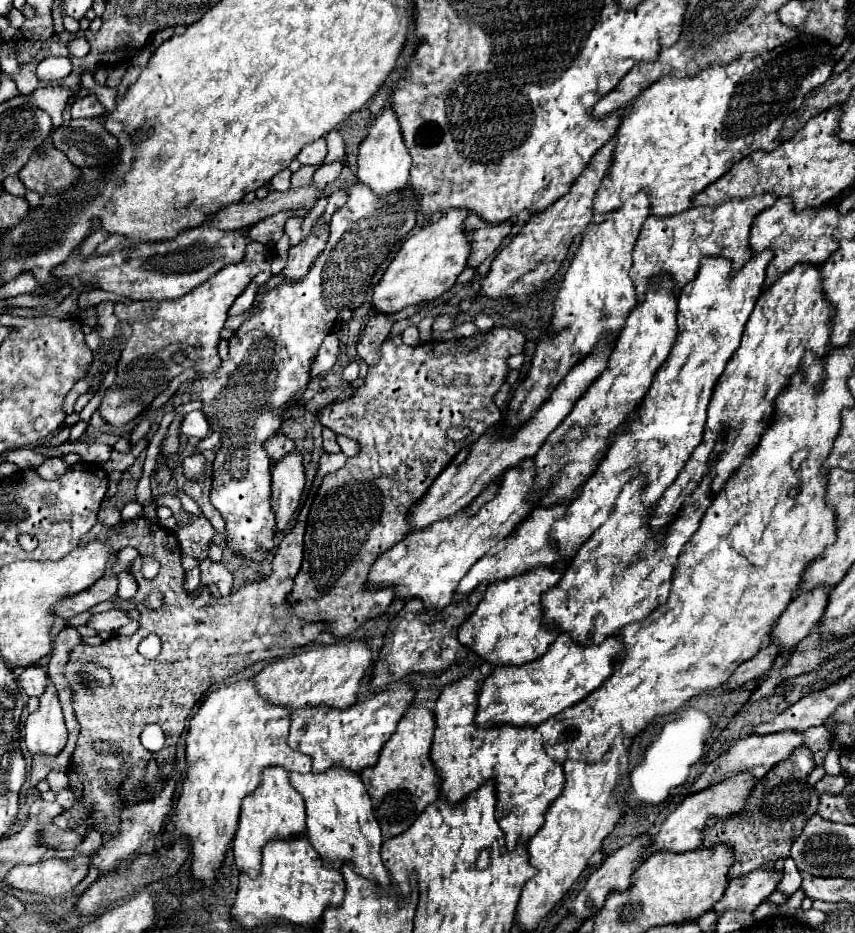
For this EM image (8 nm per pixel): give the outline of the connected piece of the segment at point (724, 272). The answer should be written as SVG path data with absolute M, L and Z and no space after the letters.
M771 250L755 254L735 276L729 276L729 260L703 258L697 278L683 286L677 304L677 340L667 360L655 374L647 396L643 398L639 418L633 420L631 432L623 432L623 436L611 444L607 450L607 460L599 464L595 474L583 486L583 496L571 504L571 512L567 512L567 516L555 524L555 532L551 532L551 536L559 540L559 552L567 552L567 560L559 560L559 564L551 566L553 572L565 572L581 544L599 528L605 518L609 518L615 498L633 476L647 476L641 492L641 504L645 510L651 510L661 494L675 482L675 476L681 472L691 452L701 444L707 404L711 400L715 382L721 376L727 360L739 348L743 328L761 294L765 268L771 256Z

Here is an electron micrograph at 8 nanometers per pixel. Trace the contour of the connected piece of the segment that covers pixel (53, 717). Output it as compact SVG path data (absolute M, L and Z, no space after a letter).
M47 684L39 698L39 710L25 720L25 744L31 754L59 754L67 742L67 728L63 722L57 688Z

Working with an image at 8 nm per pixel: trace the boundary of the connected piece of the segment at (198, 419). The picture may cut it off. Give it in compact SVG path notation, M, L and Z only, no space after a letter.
M201 410L197 412L189 412L181 424L181 434L185 436L197 436L197 438L205 438L209 434L209 424L207 418L203 416Z

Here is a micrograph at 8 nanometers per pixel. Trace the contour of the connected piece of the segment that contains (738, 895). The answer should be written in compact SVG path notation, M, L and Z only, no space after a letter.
M755 868L747 876L739 876L739 880L731 880L725 896L715 904L717 914L725 914L729 910L747 910L753 912L765 898L769 898L777 884L783 878L783 870L773 868Z

